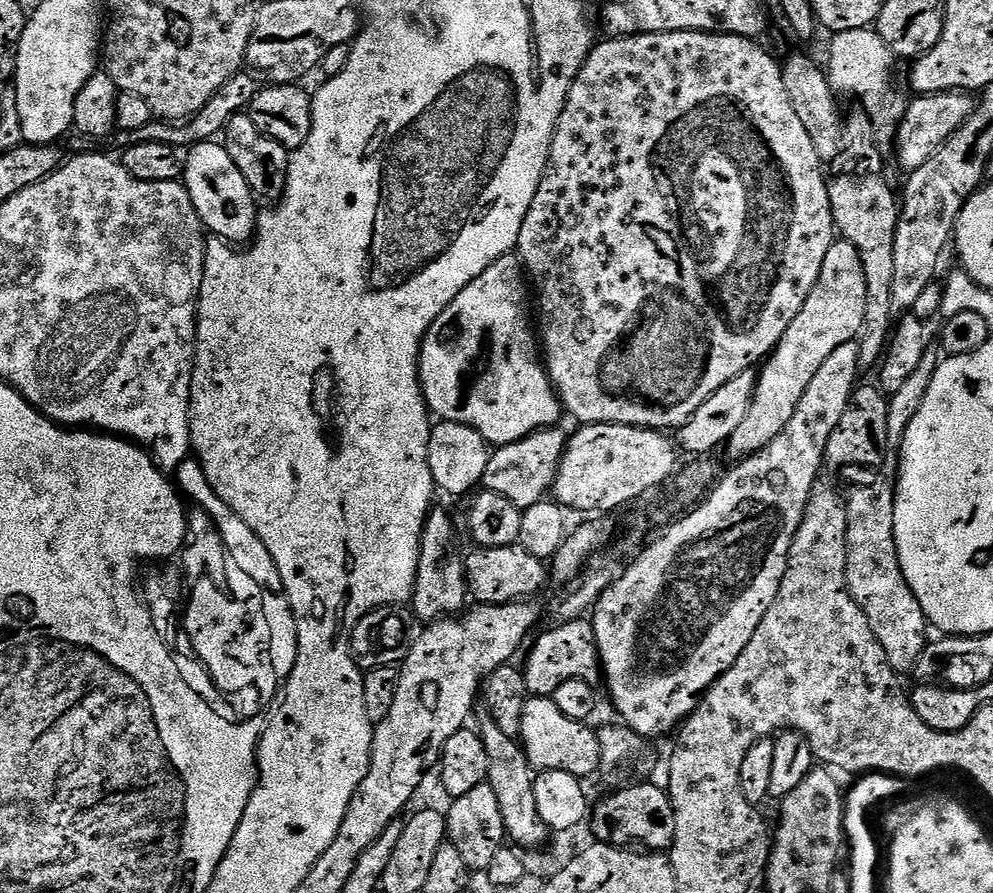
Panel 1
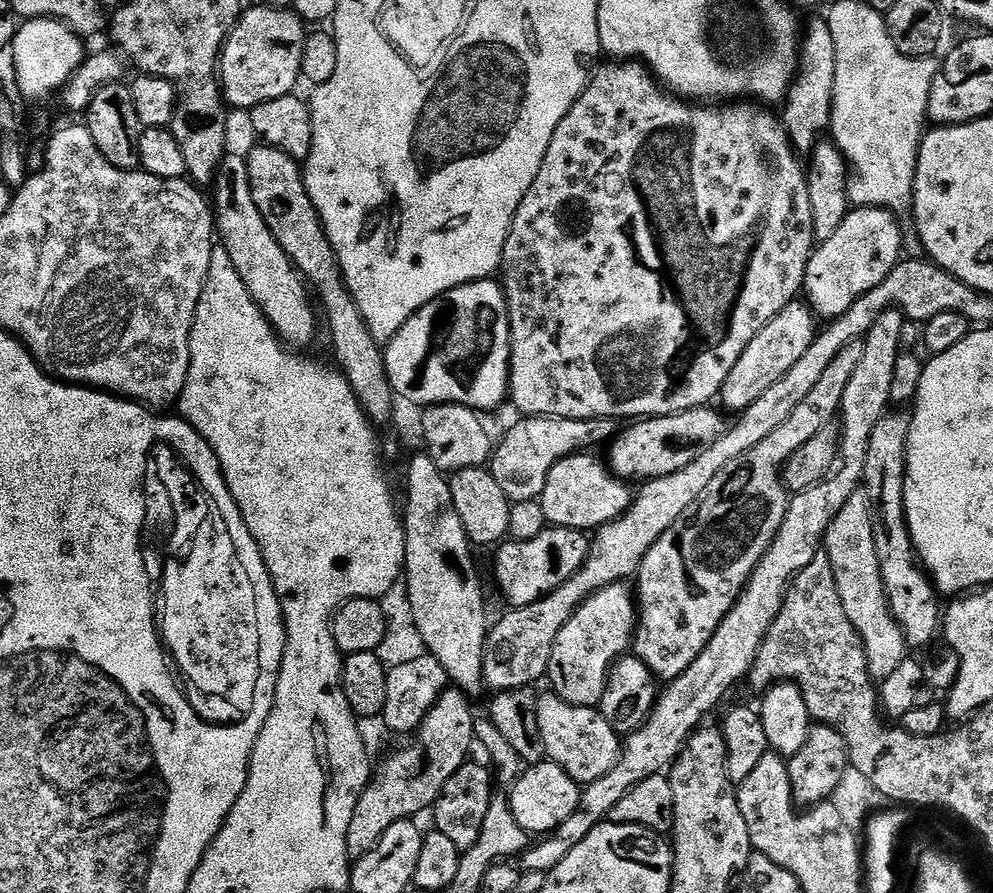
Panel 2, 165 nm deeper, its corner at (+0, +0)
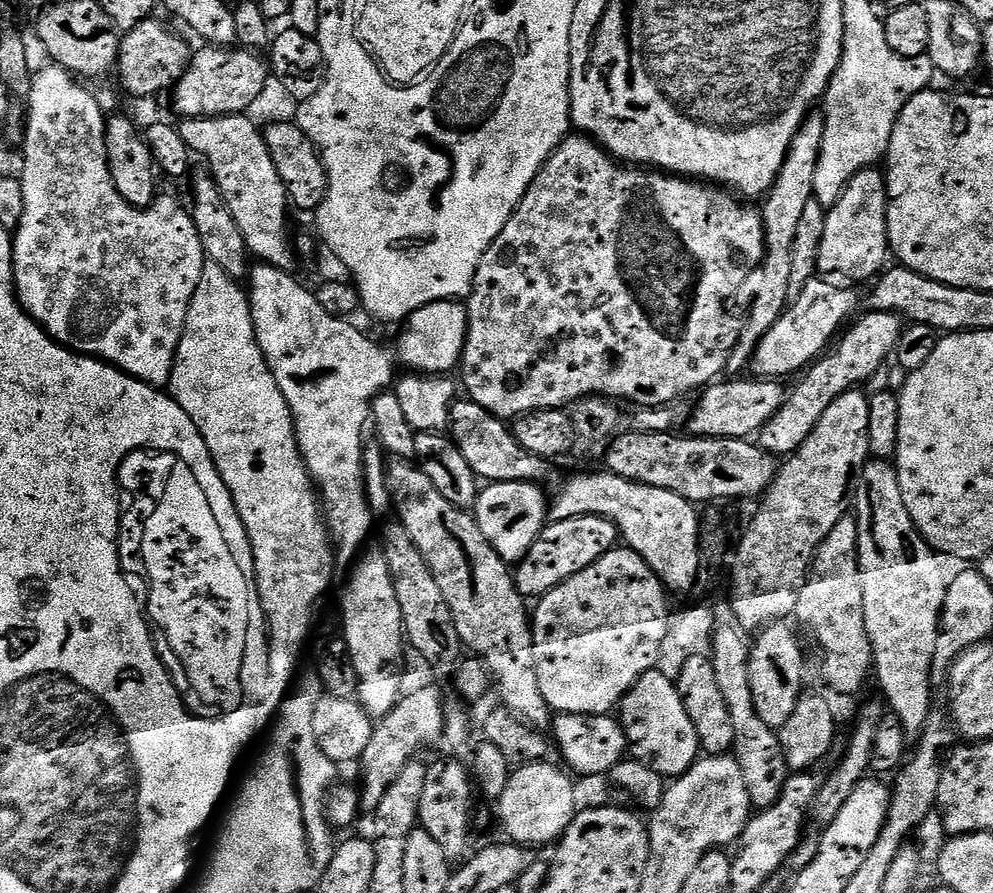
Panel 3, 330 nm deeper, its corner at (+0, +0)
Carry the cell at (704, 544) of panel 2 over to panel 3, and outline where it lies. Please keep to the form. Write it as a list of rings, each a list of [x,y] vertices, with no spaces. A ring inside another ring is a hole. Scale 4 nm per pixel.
[[[868,310],[865,313],[852,329],[849,327],[835,341],[831,351],[821,355],[799,377],[800,385],[793,392],[791,389],[787,393],[784,405],[764,423],[758,433],[758,443],[764,451],[773,454],[795,452],[802,446],[802,442],[806,442],[806,438],[810,438],[814,426],[818,426],[818,418],[826,414],[826,406],[830,406],[830,402],[837,400],[843,392],[853,391],[863,380],[870,379],[883,366],[884,359],[895,353],[896,343],[900,341],[902,331],[901,317],[895,312]]]

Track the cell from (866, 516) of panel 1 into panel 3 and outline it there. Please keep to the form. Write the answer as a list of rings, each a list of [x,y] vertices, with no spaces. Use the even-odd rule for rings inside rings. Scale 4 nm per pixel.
[[[845,514],[826,534],[826,538],[816,551],[816,559],[812,562],[808,578],[800,587],[798,602],[794,613],[795,619],[804,623],[804,628],[820,643],[824,656],[824,680],[836,692],[856,692],[873,671],[872,647],[870,638],[866,634],[866,618],[862,610],[862,578],[860,577],[860,559],[858,558],[858,526],[856,517]]]

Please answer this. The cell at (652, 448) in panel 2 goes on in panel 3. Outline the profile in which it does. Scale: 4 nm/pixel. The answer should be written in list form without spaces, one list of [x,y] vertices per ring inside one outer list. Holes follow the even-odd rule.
[[[776,378],[721,379],[713,382],[699,393],[700,401],[688,420],[687,431],[693,436],[729,436],[730,438],[752,438],[763,428],[764,423],[784,405],[786,388]]]

